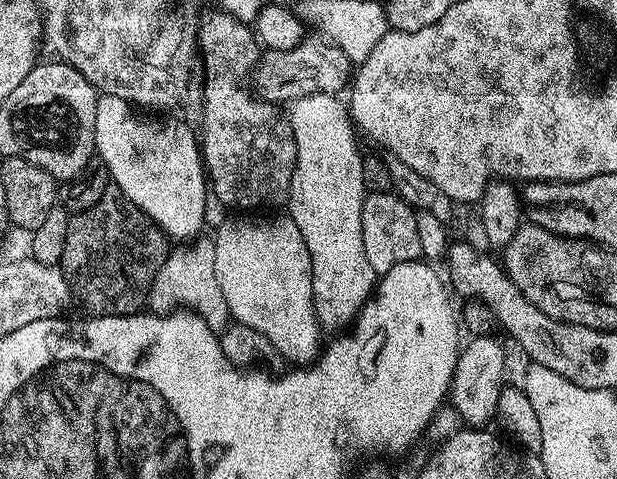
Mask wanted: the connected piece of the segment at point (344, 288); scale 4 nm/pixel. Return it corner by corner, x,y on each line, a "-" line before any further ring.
314,93
297,98
286,109
285,120
296,147
289,216
297,223
297,231
301,231
301,239
311,256
315,318
320,330
327,332
328,329
335,335
354,322
377,284
377,275
373,267
369,267
369,259
365,259
361,235
365,196
361,175
363,157
355,147
355,133
344,102
342,105
339,99
331,100
322,93

